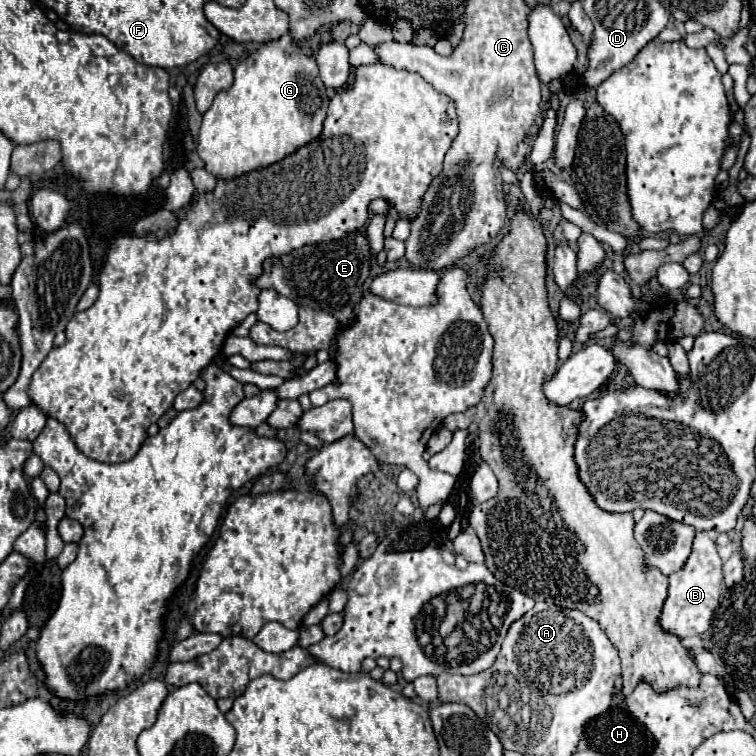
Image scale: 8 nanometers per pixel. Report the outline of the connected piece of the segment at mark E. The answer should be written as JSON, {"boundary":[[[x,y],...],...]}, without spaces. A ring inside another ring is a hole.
{"boundary":[[[361,232],[349,234],[339,242],[303,246],[303,250],[295,250],[283,258],[271,258],[271,262],[267,262],[267,274],[263,274],[255,284],[259,288],[275,288],[299,306],[329,312],[339,320],[339,324],[351,324],[355,320],[355,306],[363,296],[363,282],[369,276],[371,254],[373,252]]]}

